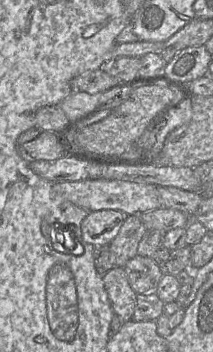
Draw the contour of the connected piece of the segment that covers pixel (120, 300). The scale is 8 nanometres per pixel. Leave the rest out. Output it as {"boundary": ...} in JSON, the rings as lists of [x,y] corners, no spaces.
{"boundary":[[[115,266],[103,275],[103,283],[114,313],[123,322],[132,320],[137,294],[131,288],[127,271]]]}

